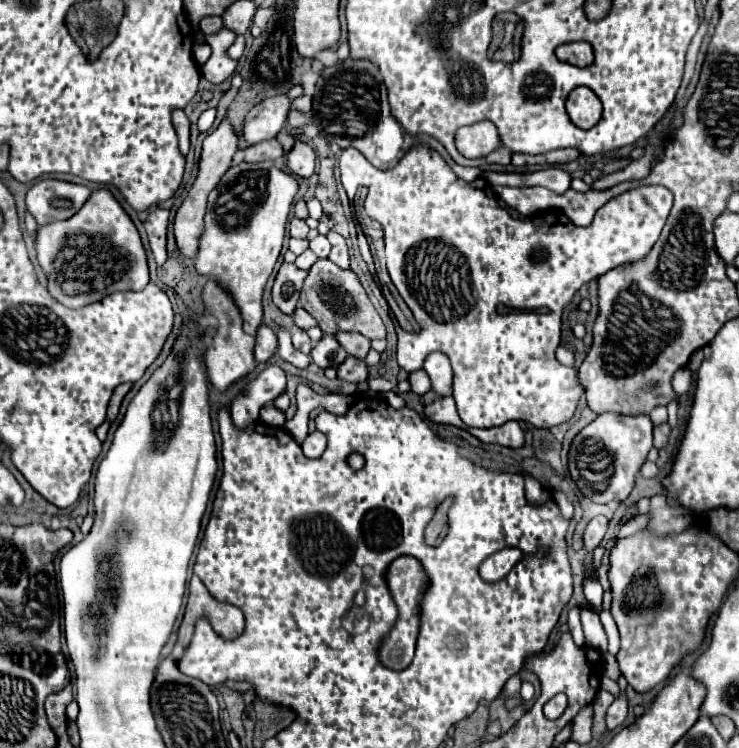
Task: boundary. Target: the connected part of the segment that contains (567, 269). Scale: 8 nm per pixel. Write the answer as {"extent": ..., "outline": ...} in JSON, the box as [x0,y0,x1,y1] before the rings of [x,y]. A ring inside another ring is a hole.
{"extent":[340,145,672,429],"outline":[[[414,145],[400,159],[400,163],[394,169],[388,169],[388,171],[376,169],[374,165],[370,165],[366,161],[366,157],[360,151],[350,147],[350,149],[342,151],[340,171],[342,171],[342,181],[346,181],[346,177],[352,177],[352,179],[356,179],[358,185],[366,185],[368,187],[368,197],[364,201],[366,215],[370,219],[378,221],[382,225],[382,229],[384,229],[388,273],[390,273],[398,293],[402,295],[406,305],[412,309],[414,319],[420,325],[418,333],[398,335],[398,363],[400,363],[400,367],[406,369],[408,373],[412,373],[412,371],[422,369],[422,363],[428,357],[428,353],[440,351],[440,353],[448,355],[448,359],[452,363],[452,369],[454,369],[454,395],[452,397],[456,399],[456,407],[458,407],[460,419],[468,427],[496,427],[496,425],[502,425],[502,423],[512,421],[512,419],[532,423],[534,427],[540,427],[540,429],[550,429],[554,425],[566,423],[574,415],[574,411],[578,407],[578,401],[584,395],[584,385],[582,385],[582,381],[578,377],[578,371],[574,367],[564,367],[556,359],[556,349],[560,345],[560,317],[562,317],[562,311],[572,301],[574,293],[582,285],[586,285],[588,281],[604,275],[606,271],[610,271],[610,269],[614,269],[618,265],[632,263],[632,261],[638,261],[638,259],[646,257],[646,253],[652,249],[652,245],[660,237],[660,231],[662,231],[662,227],[664,227],[664,223],[668,219],[668,213],[672,209],[672,193],[668,189],[664,189],[664,187],[636,187],[636,189],[630,189],[630,191],[626,191],[622,195],[616,195],[606,205],[602,205],[596,211],[596,217],[594,217],[592,225],[578,227],[578,225],[572,225],[560,209],[538,211],[536,215],[530,215],[526,219],[510,217],[510,213],[498,205],[498,199],[496,199],[496,195],[494,195],[494,191],[492,191],[488,181],[486,181],[486,185],[480,185],[478,181],[476,183],[462,181],[460,177],[456,177],[452,173],[452,169],[446,165],[446,161],[440,157],[440,153],[430,149],[430,147],[426,147],[426,145]],[[536,251],[546,253],[546,257],[538,259],[534,255]]]}

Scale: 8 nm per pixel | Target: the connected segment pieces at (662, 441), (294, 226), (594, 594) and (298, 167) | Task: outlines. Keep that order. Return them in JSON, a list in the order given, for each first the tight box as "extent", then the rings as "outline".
[{"extent":[654,425,670,449],"outline":[[[668,425],[654,427],[654,445],[656,445],[658,449],[662,449],[662,447],[668,443],[668,437],[670,437],[670,427],[668,427]]]},{"extent":[290,217,310,239],"outline":[[[294,217],[294,219],[290,221],[290,237],[306,239],[308,231],[310,231],[310,227],[306,225],[306,221],[302,221],[302,219],[298,219],[298,217]]]},{"extent":[582,577,602,611],"outline":[[[584,577],[582,587],[584,587],[586,599],[592,603],[590,607],[594,611],[598,611],[600,609],[600,603],[602,603],[602,585],[596,579],[592,579],[592,577]]]},{"extent":[288,141,316,177],"outline":[[[296,141],[296,145],[288,153],[288,167],[292,169],[292,173],[300,177],[310,177],[314,173],[314,165],[316,165],[314,161],[316,161],[314,149],[304,141]]]}]

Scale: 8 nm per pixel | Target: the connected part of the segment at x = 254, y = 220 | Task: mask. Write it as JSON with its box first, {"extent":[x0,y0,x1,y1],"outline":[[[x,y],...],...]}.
{"extent":[196,161,298,335],"outline":[[[272,161],[238,163],[226,171],[208,197],[206,231],[200,239],[196,271],[216,277],[232,293],[236,305],[240,305],[248,335],[256,335],[262,325],[262,291],[280,255],[288,213],[298,189],[298,179],[278,169]]]}

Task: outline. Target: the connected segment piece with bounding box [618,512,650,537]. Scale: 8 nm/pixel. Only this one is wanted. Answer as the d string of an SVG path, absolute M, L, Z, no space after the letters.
M647 512L645 514L637 516L632 521L620 526L618 529L618 533L620 537L627 537L637 533L640 529L645 528L646 524L650 519L650 513Z

